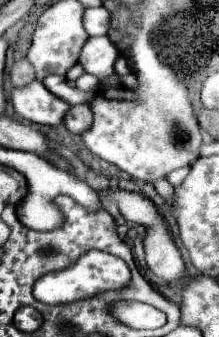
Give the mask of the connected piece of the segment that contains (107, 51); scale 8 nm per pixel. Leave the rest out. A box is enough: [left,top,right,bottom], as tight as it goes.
[78,35,120,87]

